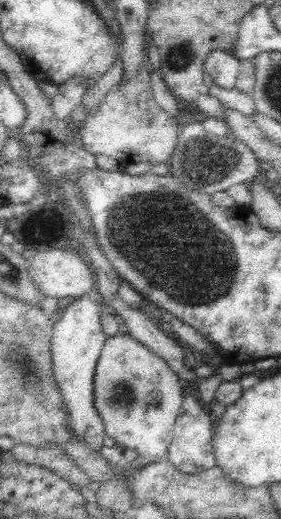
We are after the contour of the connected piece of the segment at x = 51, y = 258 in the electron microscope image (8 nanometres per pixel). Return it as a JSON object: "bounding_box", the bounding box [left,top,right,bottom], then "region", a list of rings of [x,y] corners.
{"bounding_box":[28,246,96,298],"region":[[[74,246],[72,248],[56,248],[56,250],[46,250],[46,252],[36,252],[36,256],[28,261],[28,275],[44,297],[74,298],[82,296],[86,292],[93,292],[96,288],[96,279],[92,273],[93,268]]]}

